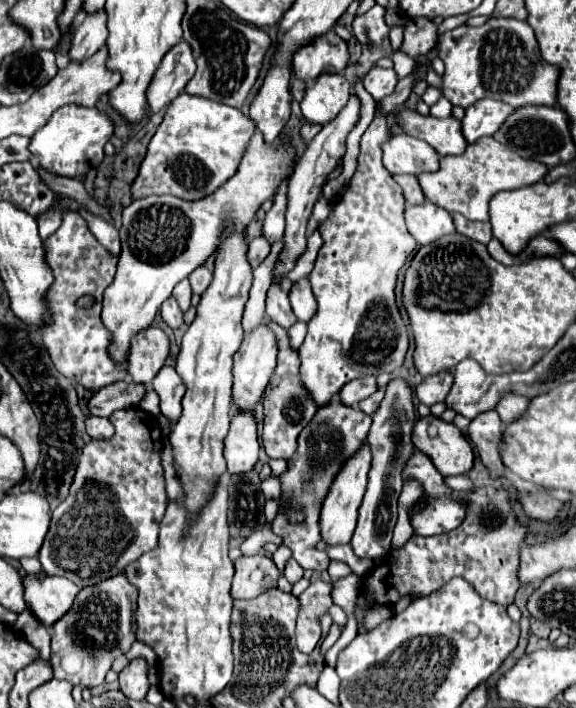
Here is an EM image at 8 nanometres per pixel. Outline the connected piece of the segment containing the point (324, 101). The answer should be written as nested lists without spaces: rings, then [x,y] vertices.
[[[322,75],[316,83],[310,83],[300,103],[302,115],[310,123],[326,125],[350,99],[350,85],[344,75]]]

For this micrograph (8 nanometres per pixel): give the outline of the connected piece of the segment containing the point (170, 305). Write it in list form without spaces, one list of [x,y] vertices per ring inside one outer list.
[[[168,297],[164,303],[162,303],[162,307],[160,307],[160,317],[164,319],[164,323],[168,325],[168,327],[172,327],[172,329],[176,329],[176,327],[180,327],[182,325],[182,309],[178,307],[178,303],[176,303],[176,299],[174,297]]]

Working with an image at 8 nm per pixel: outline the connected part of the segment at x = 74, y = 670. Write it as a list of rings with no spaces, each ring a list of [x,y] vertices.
[[[124,573],[114,575],[102,583],[84,587],[72,609],[54,625],[52,635],[52,667],[54,677],[70,681],[80,687],[96,687],[104,683],[106,673],[116,657],[126,655],[136,641],[134,611],[138,591]]]

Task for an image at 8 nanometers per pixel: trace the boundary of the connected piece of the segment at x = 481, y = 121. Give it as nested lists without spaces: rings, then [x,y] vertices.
[[[480,99],[472,107],[466,109],[466,117],[462,119],[462,133],[468,143],[476,143],[480,137],[494,135],[502,123],[516,111],[508,103],[496,99]]]

